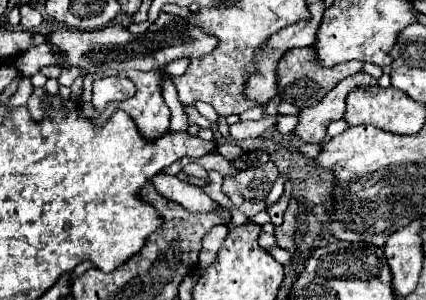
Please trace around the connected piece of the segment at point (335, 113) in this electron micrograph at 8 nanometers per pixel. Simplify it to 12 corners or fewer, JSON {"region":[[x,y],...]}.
{"region":[[356,72],[300,112],[294,130],[304,142],[322,142],[330,122],[346,112],[346,96],[374,78]]}

